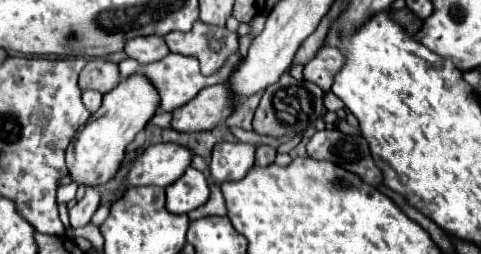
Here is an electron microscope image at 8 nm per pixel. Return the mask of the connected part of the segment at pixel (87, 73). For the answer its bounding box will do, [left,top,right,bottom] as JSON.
[79,59,121,95]

